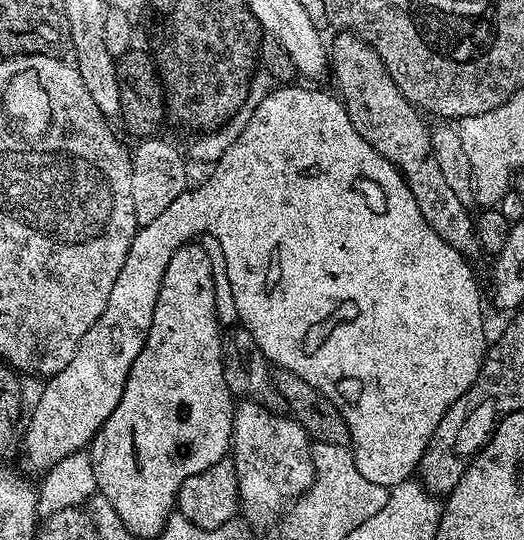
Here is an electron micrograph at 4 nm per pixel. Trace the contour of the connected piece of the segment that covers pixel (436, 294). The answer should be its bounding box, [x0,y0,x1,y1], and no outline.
[22,86,489,486]

